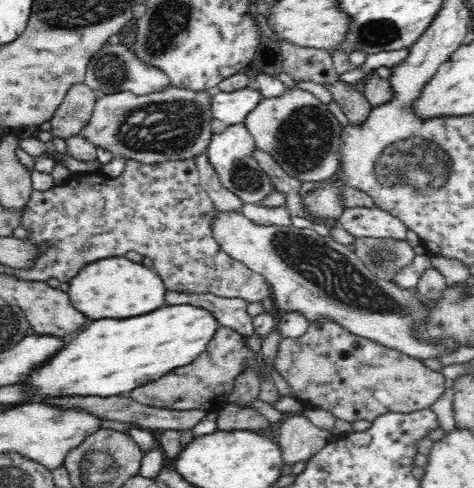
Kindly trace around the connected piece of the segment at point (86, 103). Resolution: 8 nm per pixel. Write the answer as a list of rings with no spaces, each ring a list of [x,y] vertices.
[[[85,82],[74,84],[66,93],[54,118],[50,120],[54,137],[68,139],[80,135],[90,124],[95,104],[100,94],[92,90]]]

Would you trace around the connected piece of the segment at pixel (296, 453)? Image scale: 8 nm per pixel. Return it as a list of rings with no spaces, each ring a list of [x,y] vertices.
[[[290,414],[278,426],[276,443],[280,445],[282,462],[291,467],[297,462],[306,462],[311,456],[314,456],[321,448],[324,448],[329,443],[328,438],[330,436],[330,431],[318,428],[311,418]]]

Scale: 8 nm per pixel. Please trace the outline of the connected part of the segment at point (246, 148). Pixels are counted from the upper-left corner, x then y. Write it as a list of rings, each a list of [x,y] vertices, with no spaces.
[[[242,123],[226,128],[222,134],[213,134],[206,155],[208,155],[215,172],[220,177],[220,183],[226,190],[240,198],[242,204],[260,206],[276,189],[274,189],[274,184],[266,175],[266,172],[263,172],[254,160],[253,153],[255,148],[254,138]]]

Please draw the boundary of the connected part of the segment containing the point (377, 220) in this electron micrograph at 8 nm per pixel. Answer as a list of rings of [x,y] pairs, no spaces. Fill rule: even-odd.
[[[376,206],[372,208],[346,208],[339,220],[344,230],[347,230],[356,240],[367,238],[393,238],[406,240],[408,229],[398,217]]]

